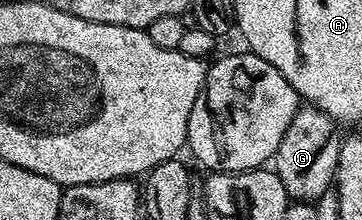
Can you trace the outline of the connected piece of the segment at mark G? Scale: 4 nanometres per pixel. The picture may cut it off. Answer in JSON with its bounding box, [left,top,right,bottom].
[271,105,341,201]

